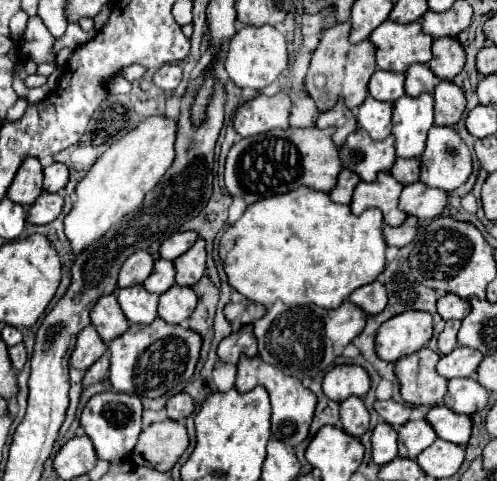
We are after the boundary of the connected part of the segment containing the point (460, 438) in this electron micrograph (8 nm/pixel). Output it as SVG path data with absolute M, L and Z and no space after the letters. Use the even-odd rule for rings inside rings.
M432 407L426 415L428 423L434 427L436 435L444 441L452 441L456 445L466 445L472 433L472 421L468 415L458 415L448 407Z

